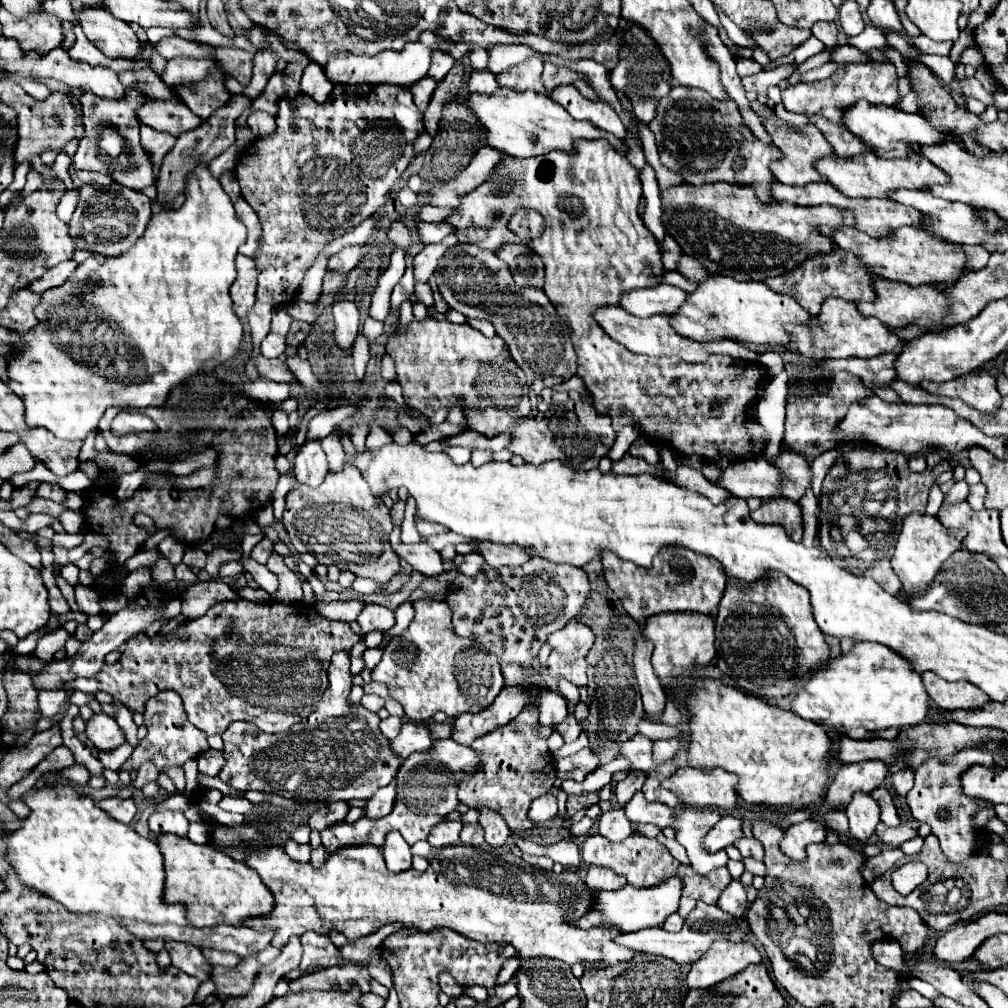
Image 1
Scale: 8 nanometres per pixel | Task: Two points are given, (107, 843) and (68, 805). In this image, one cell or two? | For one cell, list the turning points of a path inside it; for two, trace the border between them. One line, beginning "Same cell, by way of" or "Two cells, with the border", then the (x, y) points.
Same cell, by way of (104, 843), (80, 809)

